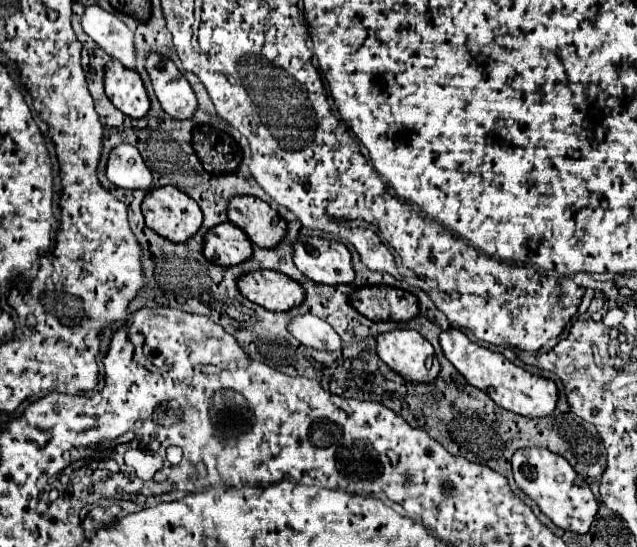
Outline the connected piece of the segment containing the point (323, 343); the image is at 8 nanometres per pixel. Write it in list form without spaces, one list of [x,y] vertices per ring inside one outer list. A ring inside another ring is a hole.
[[[311,314],[297,316],[289,324],[289,330],[303,346],[309,346],[315,350],[325,350],[325,352],[341,350],[339,334],[325,320],[321,320],[317,316],[311,316]]]

